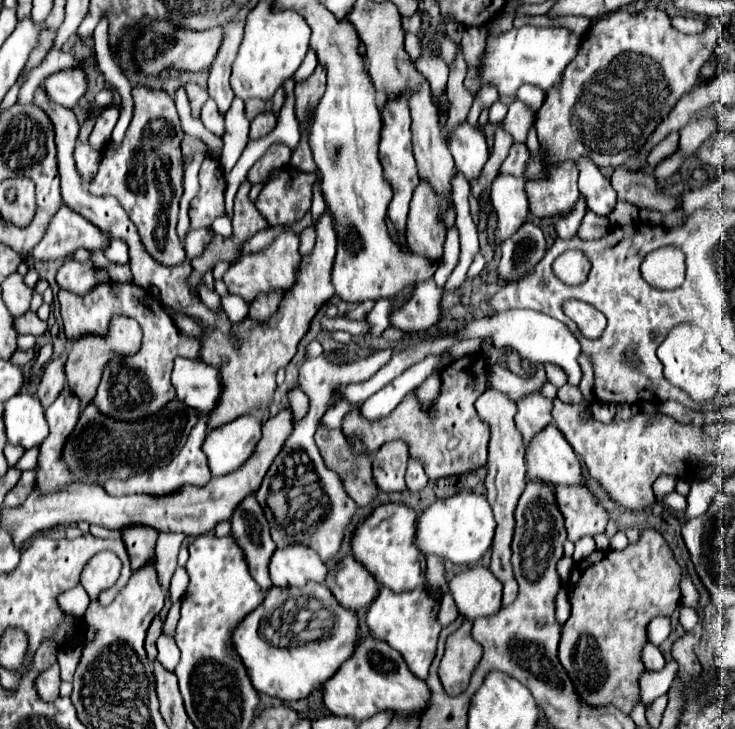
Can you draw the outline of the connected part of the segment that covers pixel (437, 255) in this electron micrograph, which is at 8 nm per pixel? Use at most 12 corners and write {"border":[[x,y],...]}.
{"border":[[422,180],[410,202],[408,248],[432,262],[444,254],[436,192]]}

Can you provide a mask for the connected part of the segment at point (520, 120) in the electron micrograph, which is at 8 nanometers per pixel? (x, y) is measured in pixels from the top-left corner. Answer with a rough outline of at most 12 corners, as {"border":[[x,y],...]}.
{"border":[[520,100],[508,106],[504,130],[516,142],[526,142],[532,112]]}

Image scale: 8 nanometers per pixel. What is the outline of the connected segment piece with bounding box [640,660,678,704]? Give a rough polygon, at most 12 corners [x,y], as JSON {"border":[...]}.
{"border":[[678,664],[640,674],[640,700],[650,704],[672,686]]}

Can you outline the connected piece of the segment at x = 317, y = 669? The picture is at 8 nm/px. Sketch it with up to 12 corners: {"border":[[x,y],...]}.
{"border":[[324,584],[272,588],[232,632],[252,686],[302,700],[358,638]]}

